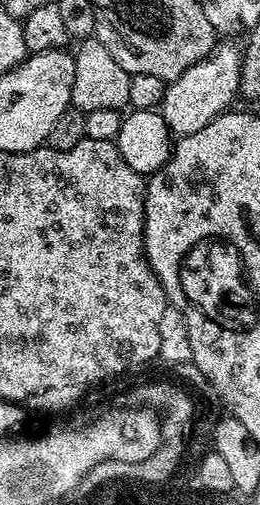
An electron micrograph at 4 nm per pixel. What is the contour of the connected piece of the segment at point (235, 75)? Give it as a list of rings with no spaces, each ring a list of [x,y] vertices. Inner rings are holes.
[[[222,44],[208,58],[196,62],[182,76],[169,83],[160,105],[168,129],[178,136],[193,134],[212,122],[220,113],[225,113],[239,95],[242,70],[241,51]]]

